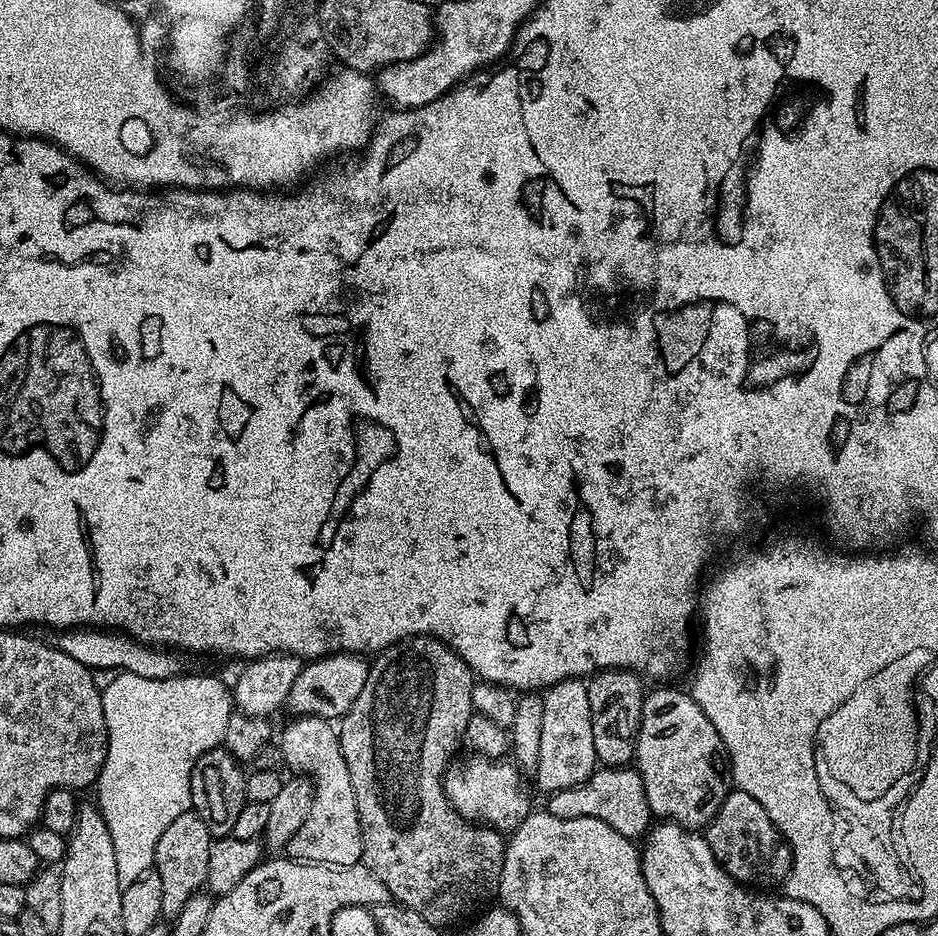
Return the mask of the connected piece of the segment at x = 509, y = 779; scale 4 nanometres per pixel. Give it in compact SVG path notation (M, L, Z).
M475 754L469 757L461 768L449 767L445 775L444 792L448 800L465 820L487 824L501 834L511 833L528 817L533 807L528 788L520 781L520 769L507 759L488 760Z

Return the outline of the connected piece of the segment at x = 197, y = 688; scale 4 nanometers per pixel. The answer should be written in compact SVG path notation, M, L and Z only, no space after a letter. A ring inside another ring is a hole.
M123 670L113 676L116 677L108 685L103 685L100 694L102 710L106 714L108 749L106 762L94 785L94 800L114 842L118 882L123 888L153 867L153 852L158 846L158 838L162 838L166 826L170 826L178 814L191 809L190 778L196 760L210 749L221 747L226 722L230 722L234 705L231 687L227 683L224 685L216 676L181 674L159 680L142 678L142 674L130 674Z

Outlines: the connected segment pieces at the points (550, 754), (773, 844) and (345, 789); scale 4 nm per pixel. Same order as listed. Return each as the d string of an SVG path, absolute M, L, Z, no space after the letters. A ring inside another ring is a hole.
M573 678L552 684L543 693L542 743L538 750L538 766L534 779L544 794L570 790L598 767L594 754L594 730L590 726L590 694L583 679Z
M732 790L724 797L718 814L706 829L706 839L722 870L745 886L783 885L792 870L792 849L784 835L770 822L770 814L762 810L762 802L745 792Z
M297 716L289 721L278 732L284 768L293 768L293 773L303 774L311 780L312 801L306 822L302 822L294 838L290 838L286 849L287 859L334 866L361 863L364 851L358 802L354 802L354 786L350 786L350 770L346 770L346 758L342 758L337 725L317 716Z

